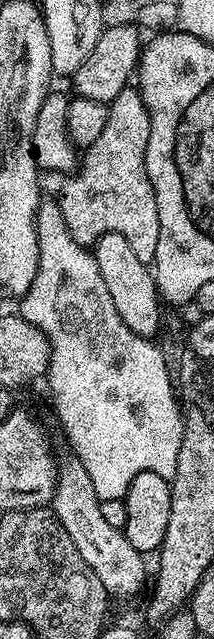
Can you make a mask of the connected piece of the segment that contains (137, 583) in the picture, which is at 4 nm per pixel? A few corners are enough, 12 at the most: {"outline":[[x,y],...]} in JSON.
{"outline":[[78,457],[59,465],[54,513],[112,598],[147,577],[144,554],[101,515]]}

